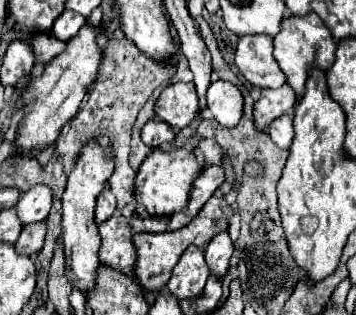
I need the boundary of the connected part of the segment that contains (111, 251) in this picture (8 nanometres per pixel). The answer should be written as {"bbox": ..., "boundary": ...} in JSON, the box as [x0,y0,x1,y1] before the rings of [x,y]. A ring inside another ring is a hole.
{"bbox":[98,215,168,269],"boundary":[[[112,215],[112,219],[106,219],[98,225],[102,247],[98,251],[98,259],[104,265],[116,267],[116,269],[130,269],[134,265],[134,247],[132,247],[132,235],[134,233],[162,233],[166,231],[168,219],[164,217],[148,217],[140,219],[138,215]]]}

